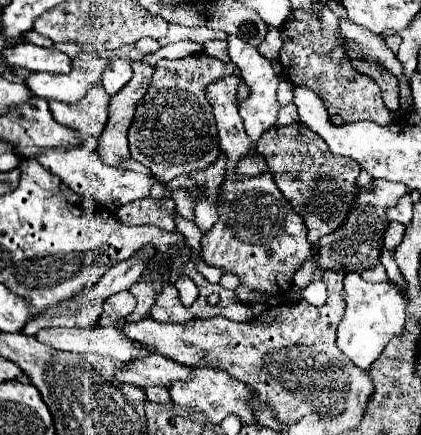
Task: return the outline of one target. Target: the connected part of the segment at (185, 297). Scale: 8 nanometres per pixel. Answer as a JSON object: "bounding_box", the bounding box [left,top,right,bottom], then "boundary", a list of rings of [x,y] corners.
{"bounding_box":[176,278,198,302],"boundary":[[[180,278],[180,280],[176,280],[176,286],[178,292],[180,292],[180,302],[190,302],[190,299],[193,299],[196,294],[198,294],[198,288],[196,288],[196,284],[192,282],[192,280],[188,280],[188,278]]]}

